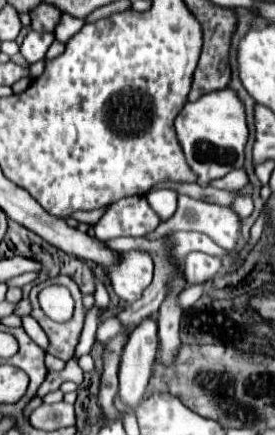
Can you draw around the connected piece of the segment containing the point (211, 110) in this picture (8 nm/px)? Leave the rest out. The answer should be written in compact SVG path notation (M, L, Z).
M223 88L205 94L197 102L187 102L175 118L175 132L185 160L195 172L199 186L209 186L211 180L221 178L235 168L243 168L249 130L245 122L245 108L233 90Z

